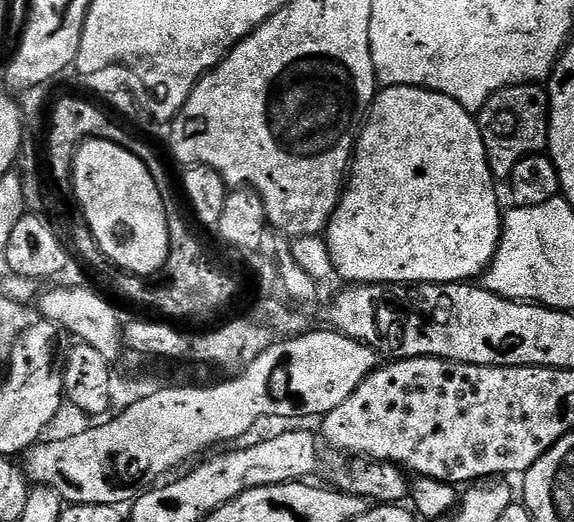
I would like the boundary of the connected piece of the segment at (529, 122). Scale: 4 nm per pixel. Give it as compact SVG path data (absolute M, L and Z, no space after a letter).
M543 83L515 84L498 90L478 113L486 158L497 181L507 181L514 166L527 156L541 155L548 147L548 90Z

